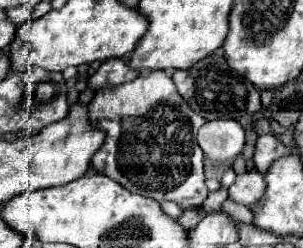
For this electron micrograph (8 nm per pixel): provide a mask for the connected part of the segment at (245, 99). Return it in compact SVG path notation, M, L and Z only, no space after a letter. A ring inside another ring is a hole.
M223 47L189 69L177 69L173 73L173 83L177 85L177 91L183 95L183 99L187 103L191 103L193 111L197 111L199 115L203 115L209 121L211 119L239 121L243 117L251 117L253 113L257 113L261 109L261 91L227 65Z

